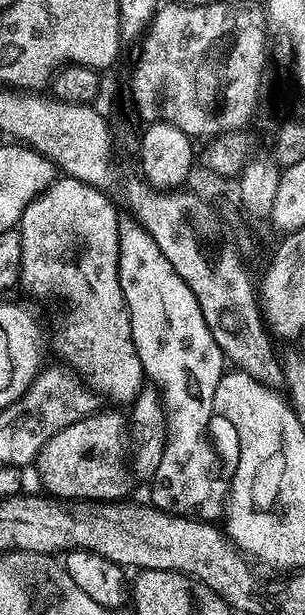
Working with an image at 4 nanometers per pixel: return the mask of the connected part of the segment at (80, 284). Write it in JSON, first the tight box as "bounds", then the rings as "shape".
{"bounds":[18,177,146,405],"shape":[[[60,177],[26,208],[18,224],[22,241],[20,283],[26,290],[49,299],[54,310],[64,311],[64,320],[52,335],[52,347],[60,358],[57,360],[75,371],[97,396],[105,395],[112,403],[130,405],[145,390],[146,376],[134,349],[126,297],[118,281],[120,215],[104,193],[101,188],[91,187],[88,183]]]}

